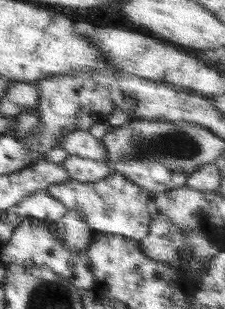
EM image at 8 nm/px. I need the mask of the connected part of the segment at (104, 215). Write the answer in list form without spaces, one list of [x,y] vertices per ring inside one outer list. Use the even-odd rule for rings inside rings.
[[[119,172],[96,183],[80,183],[69,179],[63,184],[49,185],[46,193],[61,202],[66,210],[79,210],[95,233],[123,235],[139,242],[149,233],[151,216],[148,207],[153,198]]]

